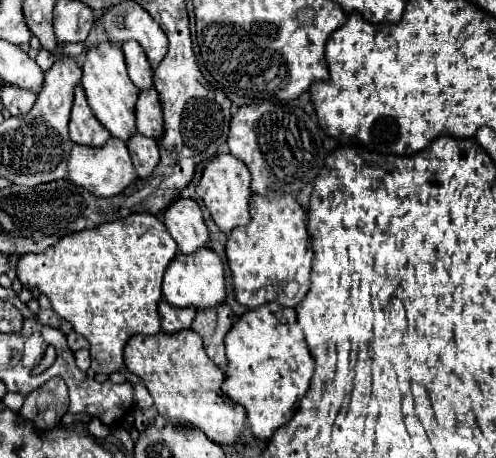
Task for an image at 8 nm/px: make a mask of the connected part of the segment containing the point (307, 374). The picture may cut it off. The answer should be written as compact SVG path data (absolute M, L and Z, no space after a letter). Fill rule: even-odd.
M277 303L247 311L225 335L227 369L221 391L243 405L255 439L269 439L297 411L313 377L313 357L307 349L295 309Z

